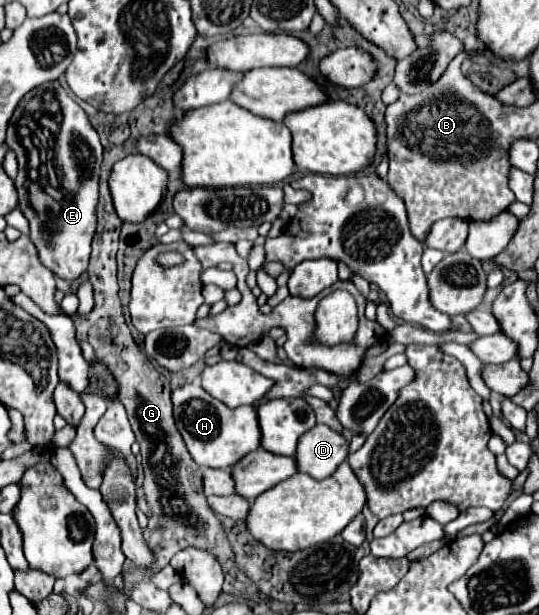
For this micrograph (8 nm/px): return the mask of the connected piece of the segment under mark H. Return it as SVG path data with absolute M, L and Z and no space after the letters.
M184 384L172 392L176 426L196 464L206 468L232 468L242 456L260 448L260 424L254 406L228 408L212 398L200 384Z

